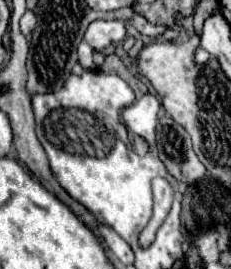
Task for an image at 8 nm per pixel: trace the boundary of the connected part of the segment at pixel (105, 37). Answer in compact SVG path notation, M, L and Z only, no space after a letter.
M93 21L87 31L85 31L85 41L93 47L93 49L103 49L109 43L119 43L123 41L127 35L125 29L125 21Z

